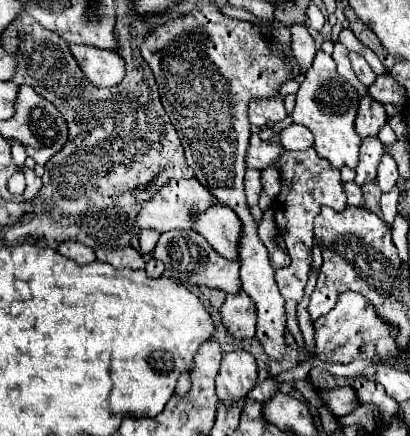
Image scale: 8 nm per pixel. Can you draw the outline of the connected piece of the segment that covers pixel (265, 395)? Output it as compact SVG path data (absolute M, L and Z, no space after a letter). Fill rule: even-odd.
M263 380L263 382L259 382L251 392L249 392L249 396L247 398L253 398L253 400L257 400L257 402L267 402L275 392L277 392L277 382L275 380Z

